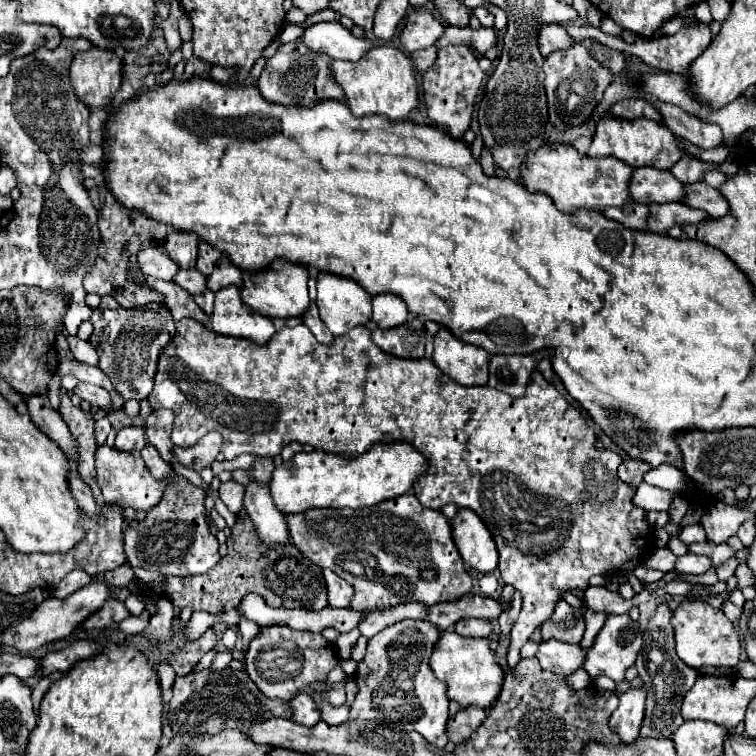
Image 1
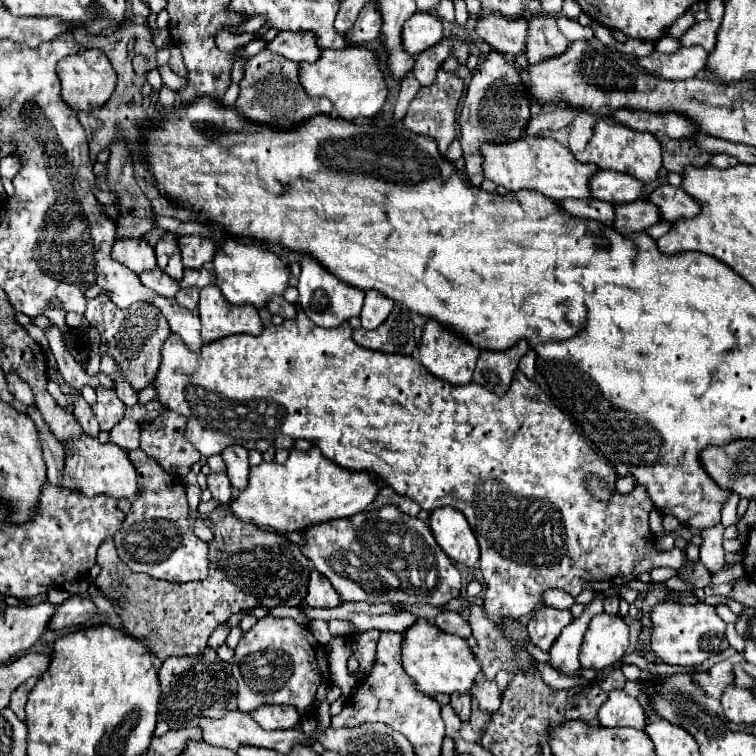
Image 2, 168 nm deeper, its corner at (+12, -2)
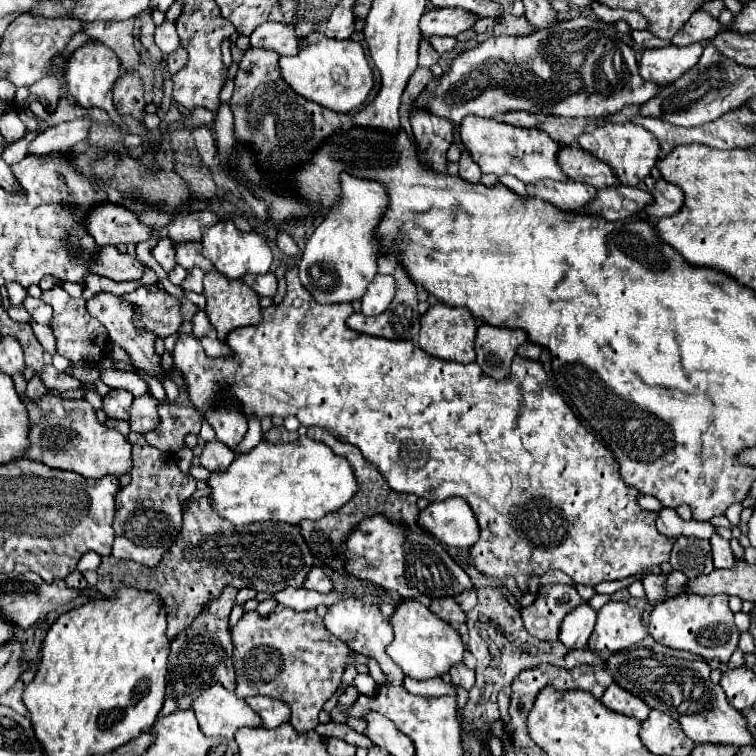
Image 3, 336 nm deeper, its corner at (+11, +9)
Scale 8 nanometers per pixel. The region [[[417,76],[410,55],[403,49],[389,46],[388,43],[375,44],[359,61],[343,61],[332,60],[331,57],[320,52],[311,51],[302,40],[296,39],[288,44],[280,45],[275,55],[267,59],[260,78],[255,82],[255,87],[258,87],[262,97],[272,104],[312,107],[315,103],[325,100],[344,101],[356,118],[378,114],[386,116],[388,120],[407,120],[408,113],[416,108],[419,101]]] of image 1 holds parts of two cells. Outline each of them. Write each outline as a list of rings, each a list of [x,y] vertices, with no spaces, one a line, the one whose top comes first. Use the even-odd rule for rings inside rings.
[[[296,39],[280,45],[275,55],[267,59],[255,87],[269,103],[284,106],[312,107],[325,100],[344,101],[343,89],[333,79],[331,63],[331,57],[311,51],[302,40]]]
[[[388,43],[383,45],[374,45],[370,48],[369,53],[364,54],[359,61],[332,60],[331,70],[333,79],[343,89],[345,96],[344,102],[350,108],[350,111],[356,118],[365,116],[386,116],[388,120],[407,120],[410,113],[418,104],[417,95],[417,72],[411,62],[410,55],[405,50],[397,49],[395,46],[389,46]]]

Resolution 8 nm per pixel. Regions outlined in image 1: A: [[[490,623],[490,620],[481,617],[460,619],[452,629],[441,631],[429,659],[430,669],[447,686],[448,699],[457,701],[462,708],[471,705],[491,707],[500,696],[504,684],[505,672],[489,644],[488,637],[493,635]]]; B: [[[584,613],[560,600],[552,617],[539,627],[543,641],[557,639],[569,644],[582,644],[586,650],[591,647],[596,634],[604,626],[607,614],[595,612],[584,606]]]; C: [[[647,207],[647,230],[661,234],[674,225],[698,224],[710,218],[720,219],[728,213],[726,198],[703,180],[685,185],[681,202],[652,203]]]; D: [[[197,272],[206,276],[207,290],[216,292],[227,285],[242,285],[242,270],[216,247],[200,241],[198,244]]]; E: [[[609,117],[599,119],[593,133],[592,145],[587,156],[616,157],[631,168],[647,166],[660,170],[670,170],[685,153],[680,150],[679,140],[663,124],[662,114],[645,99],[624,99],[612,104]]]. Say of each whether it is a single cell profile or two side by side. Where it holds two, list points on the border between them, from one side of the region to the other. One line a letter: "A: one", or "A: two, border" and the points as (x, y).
A: two, border (452, 628), (463, 636), (487, 638)
B: two, border (583, 614), (584, 632), (581, 636), (581, 643)
C: two, border (681, 202), (694, 208), (700, 208), (711, 217)
D: two, border (222, 253), (214, 265), (207, 277)
E: two, border (610, 116), (620, 116), (627, 120), (645, 117), (662, 123)

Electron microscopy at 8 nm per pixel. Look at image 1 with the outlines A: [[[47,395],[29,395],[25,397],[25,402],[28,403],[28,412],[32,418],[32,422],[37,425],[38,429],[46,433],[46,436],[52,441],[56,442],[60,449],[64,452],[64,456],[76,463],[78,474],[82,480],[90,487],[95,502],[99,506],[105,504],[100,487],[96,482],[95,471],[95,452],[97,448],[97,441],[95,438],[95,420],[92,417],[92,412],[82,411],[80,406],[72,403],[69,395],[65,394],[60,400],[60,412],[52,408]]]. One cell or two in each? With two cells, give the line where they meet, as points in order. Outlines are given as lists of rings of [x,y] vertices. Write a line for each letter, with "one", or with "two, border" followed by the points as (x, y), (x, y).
A: two, border (59, 413), (76, 443), (76, 453), (78, 455), (76, 462)

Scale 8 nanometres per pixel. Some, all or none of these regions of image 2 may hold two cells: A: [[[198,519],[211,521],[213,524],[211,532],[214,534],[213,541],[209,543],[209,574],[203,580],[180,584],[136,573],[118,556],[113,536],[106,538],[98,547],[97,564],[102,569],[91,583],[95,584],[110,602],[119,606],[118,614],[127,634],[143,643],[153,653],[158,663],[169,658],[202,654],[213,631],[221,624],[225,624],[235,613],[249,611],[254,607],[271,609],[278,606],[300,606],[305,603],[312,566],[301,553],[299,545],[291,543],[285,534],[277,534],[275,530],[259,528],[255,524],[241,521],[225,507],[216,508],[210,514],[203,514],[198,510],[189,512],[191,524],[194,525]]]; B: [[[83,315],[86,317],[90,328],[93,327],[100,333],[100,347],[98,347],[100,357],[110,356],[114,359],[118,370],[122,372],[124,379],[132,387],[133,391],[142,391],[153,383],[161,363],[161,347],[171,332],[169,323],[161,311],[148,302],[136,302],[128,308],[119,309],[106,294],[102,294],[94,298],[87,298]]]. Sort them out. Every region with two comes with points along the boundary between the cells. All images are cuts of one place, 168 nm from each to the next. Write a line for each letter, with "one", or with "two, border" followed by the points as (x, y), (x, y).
A: one
B: one

